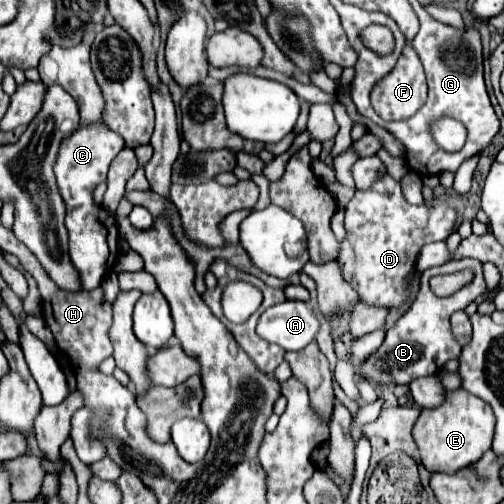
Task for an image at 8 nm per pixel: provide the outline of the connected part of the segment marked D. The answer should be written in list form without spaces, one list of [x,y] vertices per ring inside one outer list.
[[[385,173],[369,189],[357,189],[345,209],[347,235],[337,255],[345,281],[357,291],[363,303],[399,309],[411,297],[411,279],[421,247],[433,241],[445,241],[453,233],[457,217],[457,209],[447,201],[435,205],[407,203],[399,181]]]

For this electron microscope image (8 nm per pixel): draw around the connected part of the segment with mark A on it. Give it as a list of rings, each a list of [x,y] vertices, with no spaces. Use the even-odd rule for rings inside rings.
[[[283,301],[261,315],[257,333],[285,351],[301,351],[317,337],[319,325],[317,313],[305,301]]]

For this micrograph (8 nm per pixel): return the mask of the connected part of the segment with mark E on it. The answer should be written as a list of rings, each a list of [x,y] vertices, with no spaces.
[[[455,389],[445,393],[445,401],[439,407],[421,409],[421,415],[413,427],[413,439],[421,451],[421,461],[427,471],[455,473],[461,467],[475,463],[487,449],[491,449],[493,427],[495,415],[491,405],[465,389]]]

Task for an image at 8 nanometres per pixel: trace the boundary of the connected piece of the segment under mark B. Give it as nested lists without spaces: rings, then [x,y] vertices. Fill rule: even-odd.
[[[459,259],[459,261],[449,261],[441,267],[433,267],[421,273],[421,283],[419,283],[419,291],[415,301],[411,303],[411,307],[407,309],[407,313],[395,323],[393,329],[387,331],[387,337],[383,341],[383,345],[379,347],[379,351],[365,363],[361,363],[357,367],[357,373],[371,377],[375,383],[381,385],[407,385],[417,377],[427,377],[427,375],[435,375],[439,373],[445,363],[449,359],[457,359],[463,351],[461,343],[455,339],[451,325],[449,325],[449,317],[459,311],[465,309],[471,301],[475,301],[483,291],[487,289],[485,279],[483,279],[483,269],[481,263],[475,259]],[[461,269],[473,269],[475,271],[475,279],[471,281],[471,285],[459,289],[457,293],[453,293],[451,297],[437,297],[431,287],[429,287],[429,279],[435,275],[447,275],[447,273],[455,273]]]

